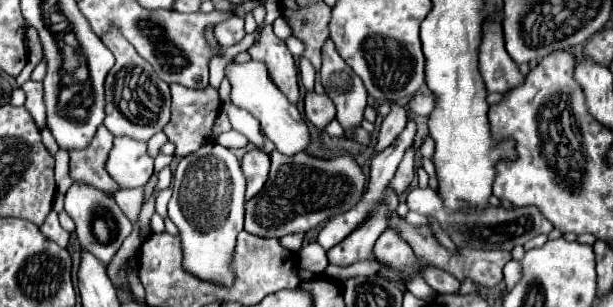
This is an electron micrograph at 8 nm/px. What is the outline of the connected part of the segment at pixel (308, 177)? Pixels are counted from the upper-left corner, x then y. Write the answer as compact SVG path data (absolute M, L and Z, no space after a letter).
M271 151L271 173L259 195L245 203L245 231L257 237L283 237L295 231L309 231L337 213L349 211L363 197L365 177L361 167L349 157L315 159L307 153L283 155Z

